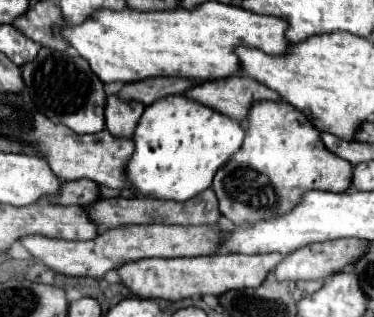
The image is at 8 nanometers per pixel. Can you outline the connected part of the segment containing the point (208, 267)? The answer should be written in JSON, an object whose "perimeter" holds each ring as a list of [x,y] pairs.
{"perimeter":[[[217,253],[201,257],[181,257],[181,259],[141,259],[121,265],[117,271],[123,283],[143,299],[167,299],[181,301],[189,297],[203,297],[227,293],[231,289],[255,289],[263,285],[277,261],[283,261],[279,253],[267,255],[243,255],[243,253]]]}

